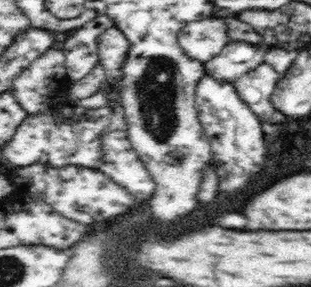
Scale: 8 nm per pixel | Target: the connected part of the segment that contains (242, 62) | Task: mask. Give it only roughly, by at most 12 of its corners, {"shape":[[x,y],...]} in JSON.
{"shape":[[231,41],[203,63],[205,72],[234,82],[264,63],[267,48]]}

